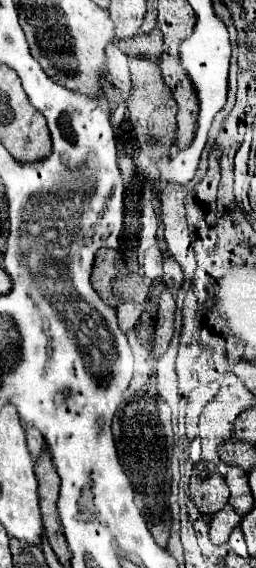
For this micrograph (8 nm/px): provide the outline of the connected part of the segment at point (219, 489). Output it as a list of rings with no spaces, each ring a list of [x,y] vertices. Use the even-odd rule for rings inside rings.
[[[208,461],[194,463],[190,477],[190,499],[196,509],[204,515],[212,515],[228,503],[228,497],[228,485],[216,465]]]

